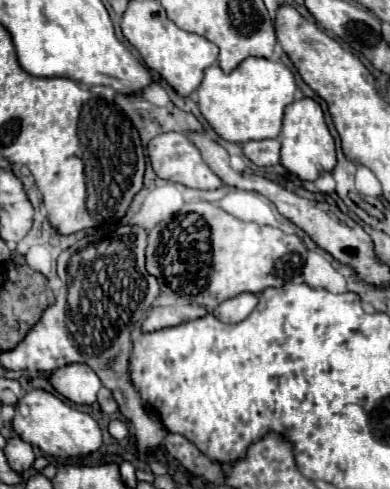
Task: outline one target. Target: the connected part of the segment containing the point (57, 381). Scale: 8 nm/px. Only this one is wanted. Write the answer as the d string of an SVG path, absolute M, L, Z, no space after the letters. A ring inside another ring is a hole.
M68 364L52 372L50 378L56 392L74 404L94 404L102 386L100 378L88 364Z

